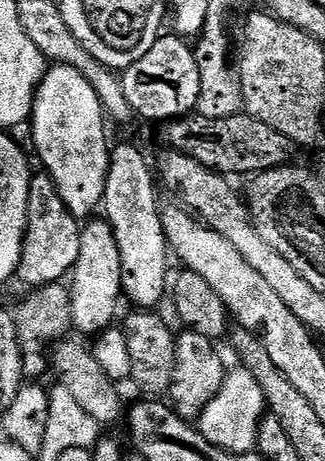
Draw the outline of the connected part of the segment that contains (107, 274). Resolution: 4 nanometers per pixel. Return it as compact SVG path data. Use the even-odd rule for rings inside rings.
M91 219L81 229L78 260L70 273L72 282L68 284L73 329L90 336L97 336L113 325L113 313L123 295L121 255L116 232L109 226L107 219L96 219Z

